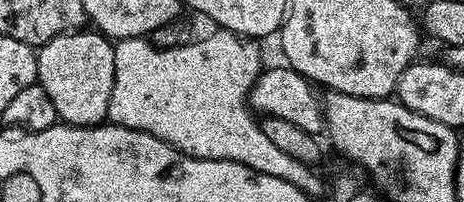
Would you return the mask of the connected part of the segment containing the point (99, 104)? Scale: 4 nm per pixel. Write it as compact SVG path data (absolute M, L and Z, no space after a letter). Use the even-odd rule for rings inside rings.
M92 28L54 36L39 47L36 82L46 88L56 109L56 117L69 126L99 126L108 117L110 92L114 92L115 45Z

